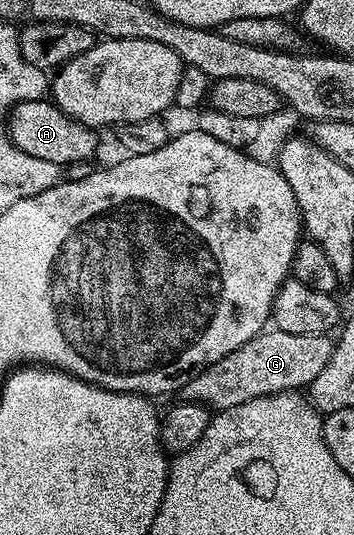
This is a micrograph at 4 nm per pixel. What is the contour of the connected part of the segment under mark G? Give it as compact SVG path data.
M266 329L251 341L239 345L239 349L227 353L223 361L215 361L215 365L193 375L179 395L182 400L202 403L204 407L218 412L259 397L305 389L311 381L315 381L315 377L319 377L319 373L323 373L323 367L331 361L334 346L334 340L329 335L300 335Z

